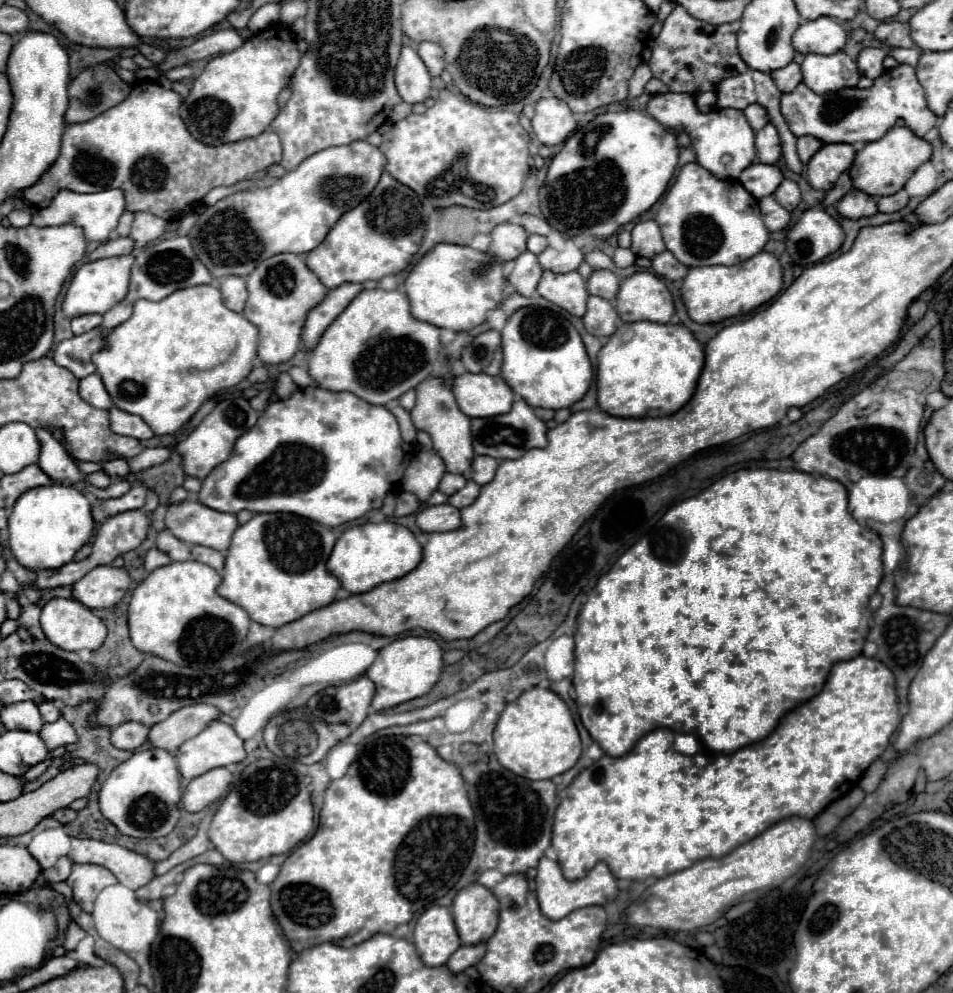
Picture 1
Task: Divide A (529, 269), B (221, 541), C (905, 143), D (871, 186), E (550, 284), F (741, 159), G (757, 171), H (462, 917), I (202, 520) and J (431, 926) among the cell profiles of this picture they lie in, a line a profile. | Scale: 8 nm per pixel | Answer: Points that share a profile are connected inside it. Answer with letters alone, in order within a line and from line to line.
A
B I
C D
E
F
G
H
J

